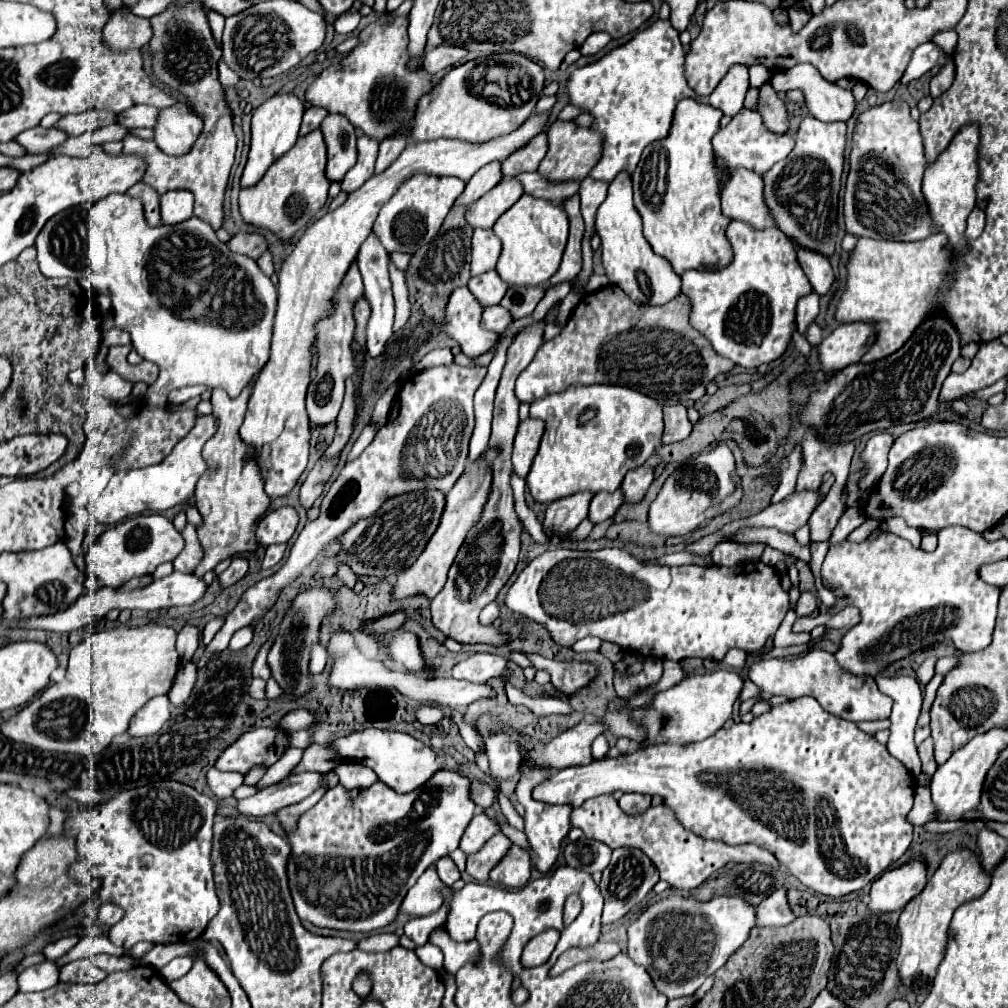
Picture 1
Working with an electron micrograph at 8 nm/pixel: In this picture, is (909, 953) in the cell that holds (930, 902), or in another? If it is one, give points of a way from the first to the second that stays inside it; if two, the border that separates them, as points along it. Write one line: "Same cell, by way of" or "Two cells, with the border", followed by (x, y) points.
Same cell, by way of (918, 928)

